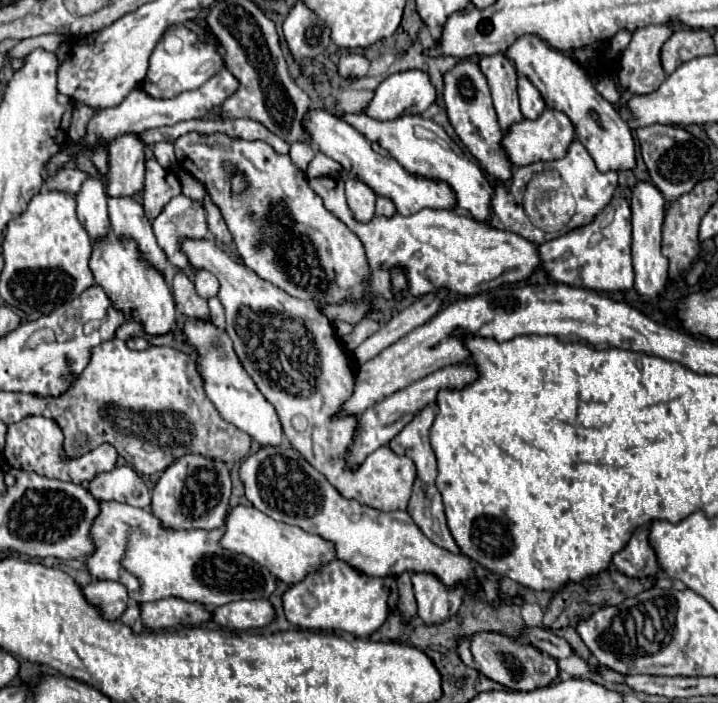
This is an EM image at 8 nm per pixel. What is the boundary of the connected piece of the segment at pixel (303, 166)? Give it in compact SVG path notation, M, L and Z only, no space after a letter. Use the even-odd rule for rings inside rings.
M295 142L293 146L291 146L291 150L289 150L289 156L291 156L291 162L299 168L299 170L307 170L307 166L309 166L309 162L313 160L313 156L315 156L315 150L307 144L307 142Z

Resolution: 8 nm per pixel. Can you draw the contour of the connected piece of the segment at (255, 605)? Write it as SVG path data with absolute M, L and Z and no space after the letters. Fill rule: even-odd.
M239 600L213 610L213 620L231 630L263 628L275 620L275 608L269 600Z

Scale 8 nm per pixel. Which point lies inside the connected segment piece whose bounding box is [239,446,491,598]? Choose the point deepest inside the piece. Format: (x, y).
(280, 483)

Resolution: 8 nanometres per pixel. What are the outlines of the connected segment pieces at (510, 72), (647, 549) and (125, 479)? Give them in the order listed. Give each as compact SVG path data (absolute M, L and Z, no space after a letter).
M491 54L481 56L479 66L489 82L501 130L507 130L515 122L521 122L523 114L517 100L517 70L513 62L505 54Z
M641 526L633 532L629 544L613 556L613 564L631 578L649 578L661 572L655 550L649 546L649 526Z
M117 466L89 482L89 492L101 502L125 502L137 508L151 508L151 492L139 474L129 466Z

